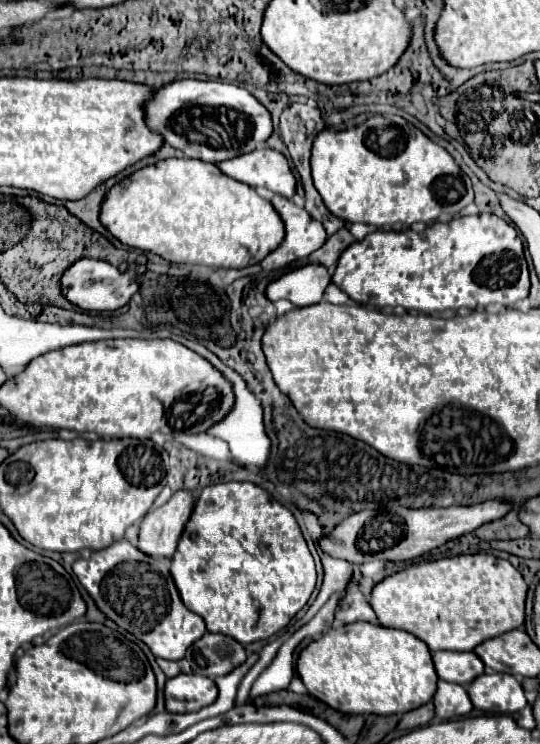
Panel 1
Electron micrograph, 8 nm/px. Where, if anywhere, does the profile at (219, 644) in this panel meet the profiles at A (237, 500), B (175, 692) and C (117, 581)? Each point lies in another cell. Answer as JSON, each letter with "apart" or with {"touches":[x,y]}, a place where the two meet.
{"A":{"touches":[229,635]},"B":{"touches":[203,675]},"C":{"touches":[192,643]}}

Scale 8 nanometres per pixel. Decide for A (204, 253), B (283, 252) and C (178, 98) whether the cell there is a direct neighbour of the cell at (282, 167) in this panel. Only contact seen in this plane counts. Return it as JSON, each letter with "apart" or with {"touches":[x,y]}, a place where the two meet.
{"A":{"touches":[233,178]},"B":{"touches":[281,195]},"C":{"touches":[238,155]}}

